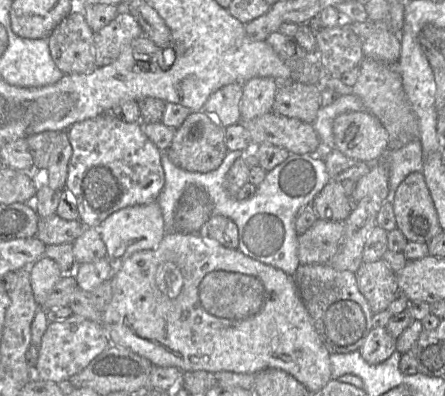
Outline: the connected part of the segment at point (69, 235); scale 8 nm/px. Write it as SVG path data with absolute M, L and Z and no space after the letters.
M54 214L40 218L36 237L45 245L73 243L83 231L80 220L65 220Z

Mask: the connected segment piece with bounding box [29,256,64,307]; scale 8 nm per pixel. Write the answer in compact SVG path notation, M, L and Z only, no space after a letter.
M46 256L34 262L29 267L29 270L34 298L39 307L42 307L51 290L62 278L64 273L54 260Z

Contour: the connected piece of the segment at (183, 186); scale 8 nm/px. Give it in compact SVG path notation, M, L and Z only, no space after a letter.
M227 151L220 166L207 173L188 172L175 166L167 152L161 153L164 171L164 185L157 198L167 231L173 231L174 215L185 190L198 186L206 191L212 204L212 216L230 218L238 228L238 250L244 255L271 265L293 278L298 268L297 232L294 219L298 210L311 204L315 196L330 181L325 164L320 157L310 154L290 153L279 165L268 171L265 179L257 186L256 192L248 200L238 201L225 189L225 176L233 162L249 151Z

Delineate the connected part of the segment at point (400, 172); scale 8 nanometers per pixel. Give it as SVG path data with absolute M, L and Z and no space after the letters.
M420 139L409 142L398 150L388 150L382 157L389 163L390 198L399 184L411 173L422 172L423 150Z

